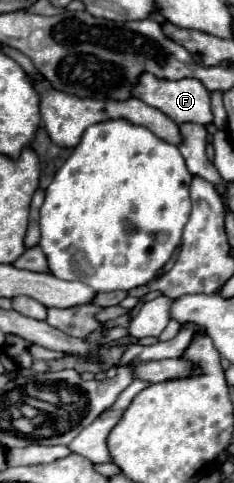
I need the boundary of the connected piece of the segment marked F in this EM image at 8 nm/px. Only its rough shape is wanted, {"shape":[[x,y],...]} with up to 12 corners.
{"shape":[[139,77],[133,97],[175,123],[209,125],[209,91],[201,81]]}

